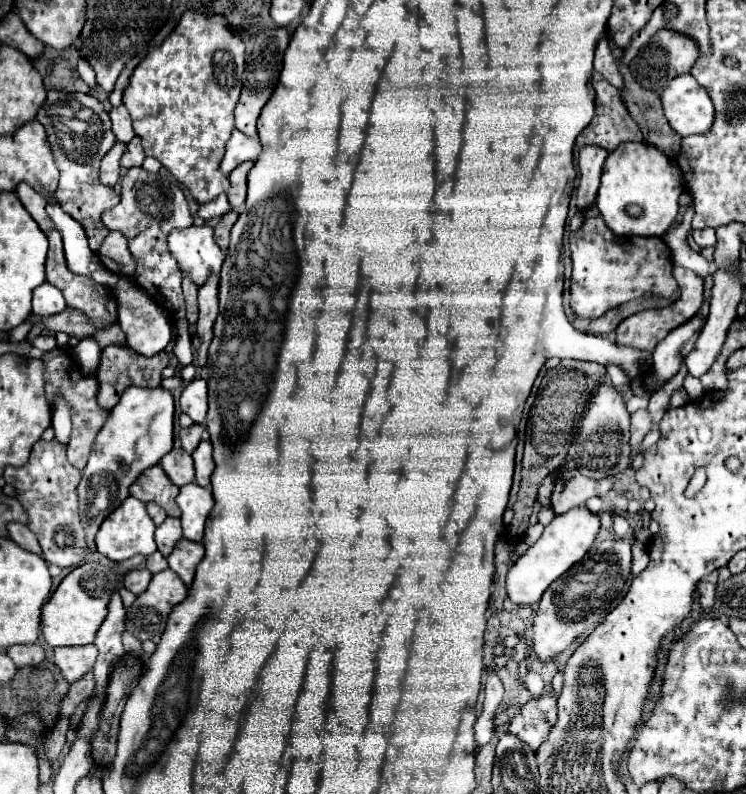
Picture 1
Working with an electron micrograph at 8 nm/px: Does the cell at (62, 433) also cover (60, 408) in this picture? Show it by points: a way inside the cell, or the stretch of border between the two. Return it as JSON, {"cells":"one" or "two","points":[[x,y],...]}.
{"cells":"one","points":[[62,420]]}

